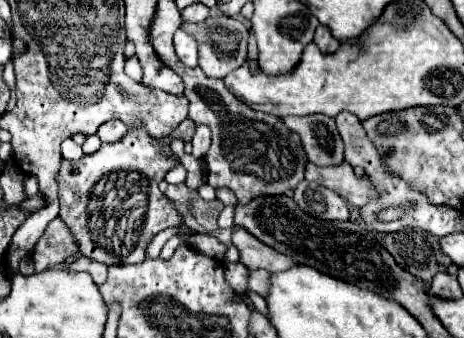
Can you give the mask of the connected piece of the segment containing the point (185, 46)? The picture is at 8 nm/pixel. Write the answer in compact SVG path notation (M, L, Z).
M176 30L176 34L174 34L174 50L176 50L176 56L178 56L178 60L182 64L186 64L190 68L198 66L196 40L190 34L186 34L182 30Z

